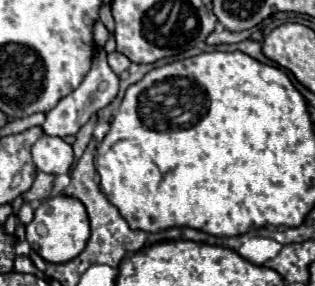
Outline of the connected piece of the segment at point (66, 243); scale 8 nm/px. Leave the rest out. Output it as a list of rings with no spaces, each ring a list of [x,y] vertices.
[[[60,195],[60,197],[50,197],[42,201],[36,211],[34,211],[34,221],[26,225],[26,239],[32,245],[32,249],[48,263],[66,263],[78,257],[90,237],[90,223],[86,209],[80,201]]]

